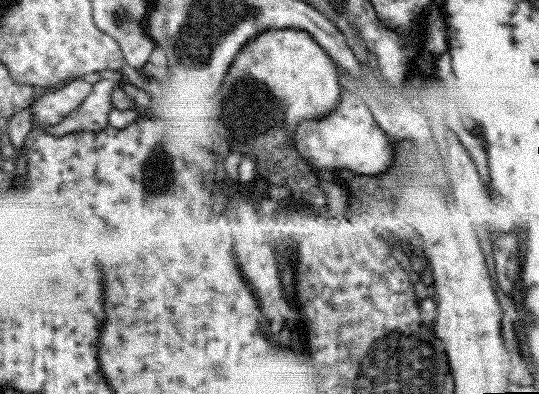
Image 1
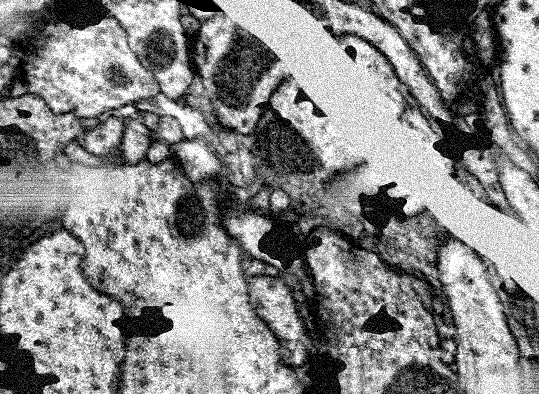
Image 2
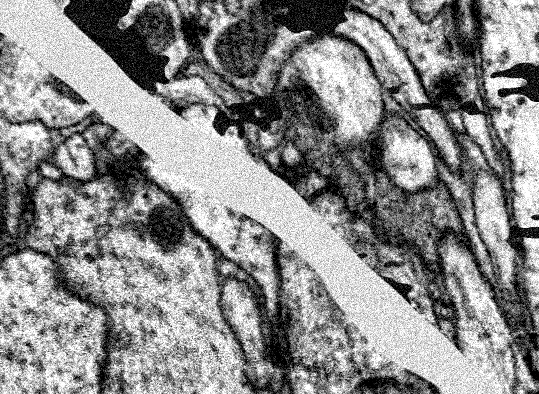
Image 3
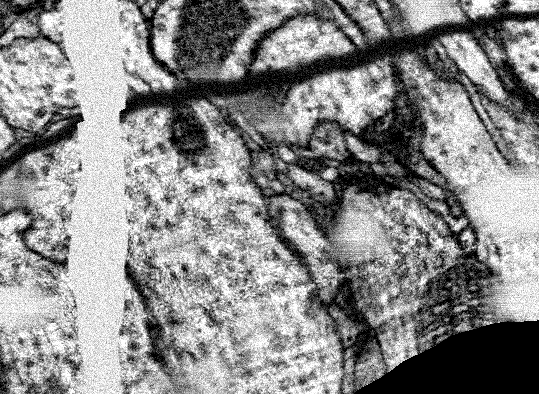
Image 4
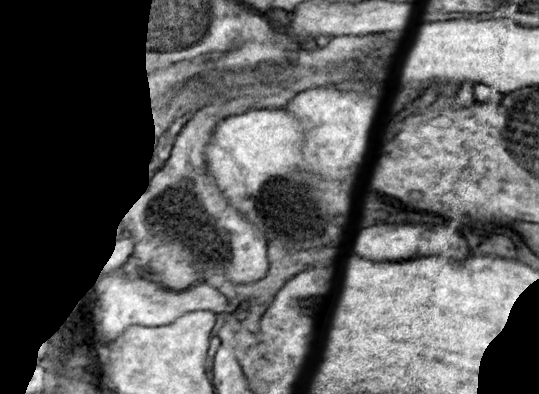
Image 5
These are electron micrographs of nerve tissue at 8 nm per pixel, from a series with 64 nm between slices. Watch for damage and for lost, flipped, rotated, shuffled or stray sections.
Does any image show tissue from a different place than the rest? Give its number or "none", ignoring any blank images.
none

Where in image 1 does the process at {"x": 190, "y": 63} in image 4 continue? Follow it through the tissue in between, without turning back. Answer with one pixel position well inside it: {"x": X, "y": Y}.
{"x": 202, "y": 21}

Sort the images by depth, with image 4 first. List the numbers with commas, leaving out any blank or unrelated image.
4, 5, 1, 2, 3

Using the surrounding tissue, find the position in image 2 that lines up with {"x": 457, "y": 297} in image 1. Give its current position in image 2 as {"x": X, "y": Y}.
{"x": 473, "y": 334}

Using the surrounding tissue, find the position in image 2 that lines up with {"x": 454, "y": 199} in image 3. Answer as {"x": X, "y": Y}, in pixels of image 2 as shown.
{"x": 486, "y": 191}

